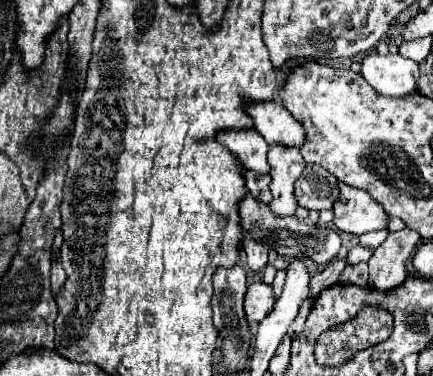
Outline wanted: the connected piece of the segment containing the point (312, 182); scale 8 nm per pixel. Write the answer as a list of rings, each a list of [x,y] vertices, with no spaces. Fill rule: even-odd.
[[[307,165],[303,175],[295,183],[295,195],[299,205],[305,209],[333,209],[335,201],[339,201],[341,191],[337,187],[337,177],[333,177],[321,165]]]

